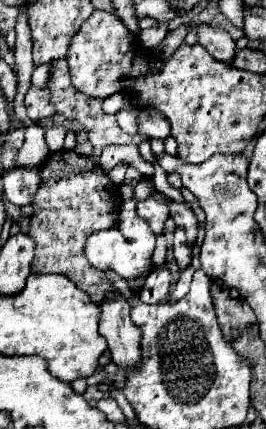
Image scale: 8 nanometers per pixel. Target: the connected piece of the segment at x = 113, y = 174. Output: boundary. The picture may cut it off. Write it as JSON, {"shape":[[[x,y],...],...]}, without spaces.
{"shape":[[[120,162],[117,164],[110,172],[108,172],[108,177],[112,180],[115,186],[119,186],[124,182],[124,172],[129,167],[126,162]]]}

